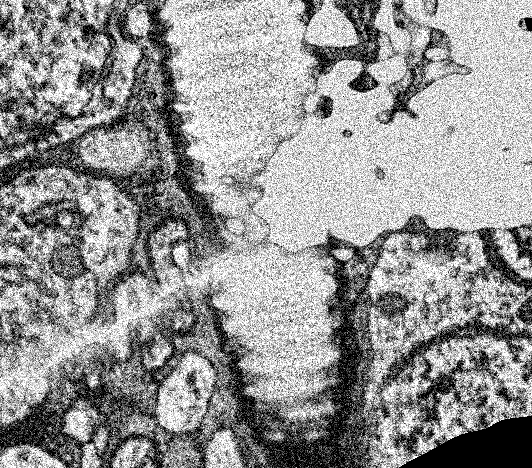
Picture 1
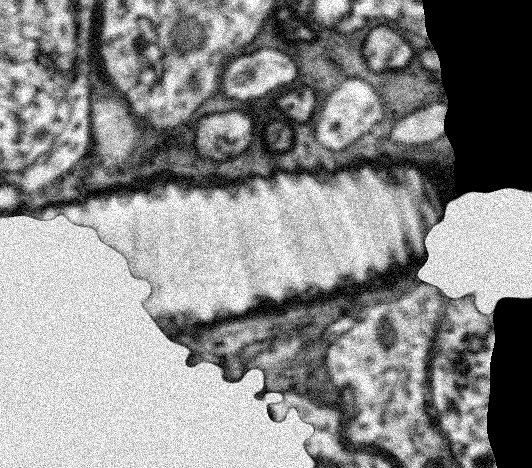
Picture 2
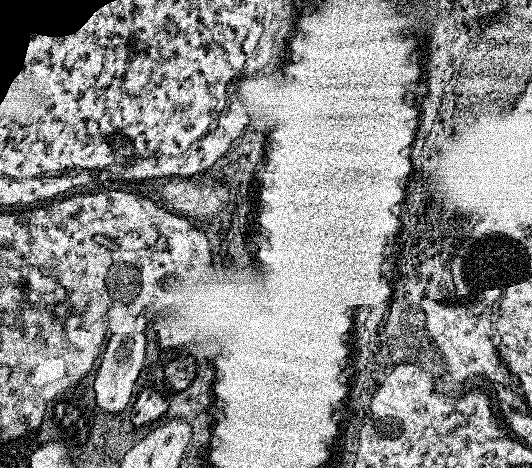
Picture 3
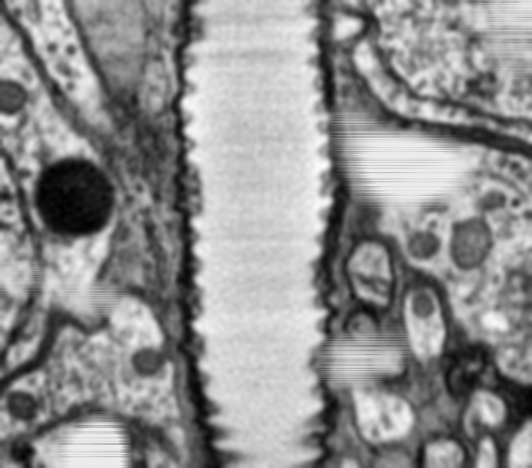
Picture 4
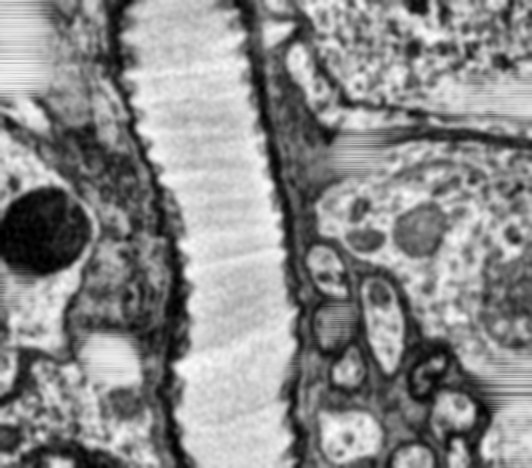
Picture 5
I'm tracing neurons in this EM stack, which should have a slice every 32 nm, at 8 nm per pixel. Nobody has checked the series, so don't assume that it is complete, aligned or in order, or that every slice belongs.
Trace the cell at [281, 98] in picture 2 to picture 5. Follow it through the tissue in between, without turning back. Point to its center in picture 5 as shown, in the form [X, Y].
[350, 368]

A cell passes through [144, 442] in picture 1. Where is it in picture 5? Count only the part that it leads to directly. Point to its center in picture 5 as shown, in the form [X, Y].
[413, 463]

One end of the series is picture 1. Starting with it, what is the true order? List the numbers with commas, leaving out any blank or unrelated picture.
1, 2, 3, 4, 5

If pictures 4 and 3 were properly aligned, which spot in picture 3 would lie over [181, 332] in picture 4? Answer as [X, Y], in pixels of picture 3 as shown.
[355, 399]

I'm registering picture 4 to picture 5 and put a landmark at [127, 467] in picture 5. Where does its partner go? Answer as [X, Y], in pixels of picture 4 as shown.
[144, 425]

